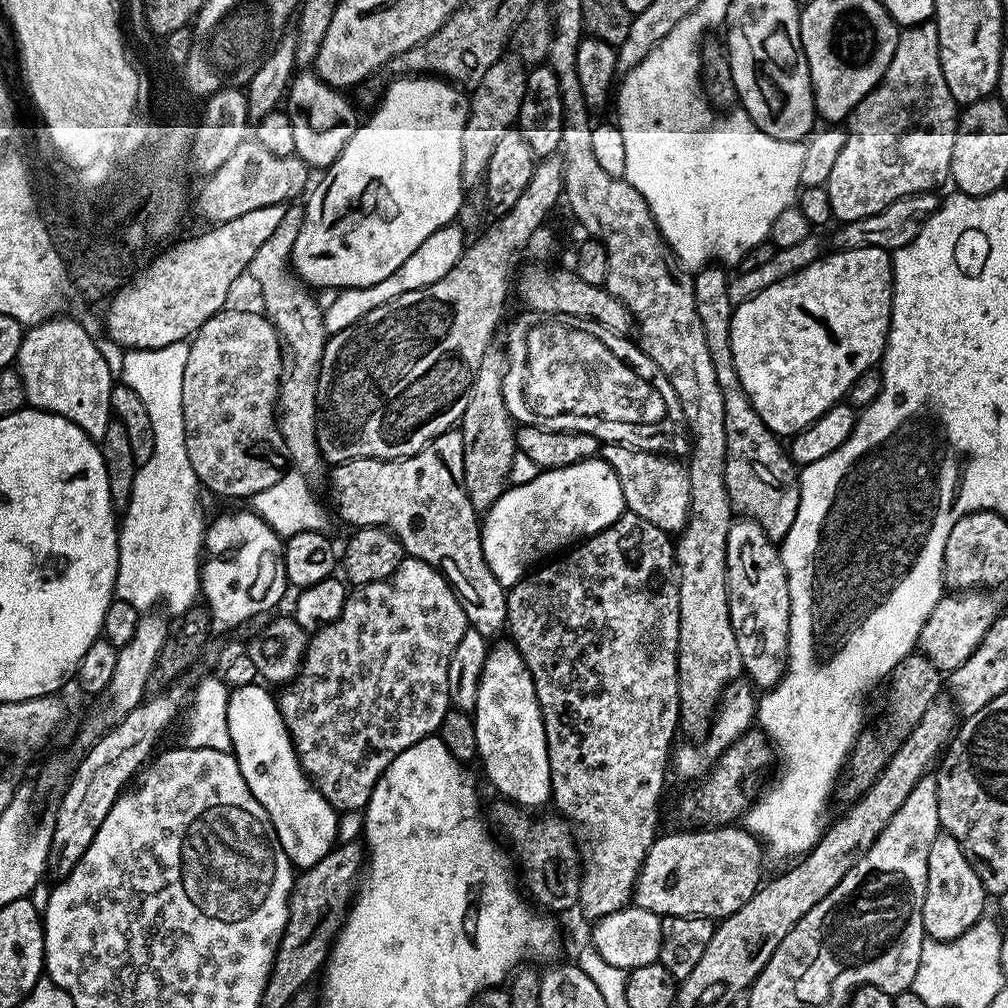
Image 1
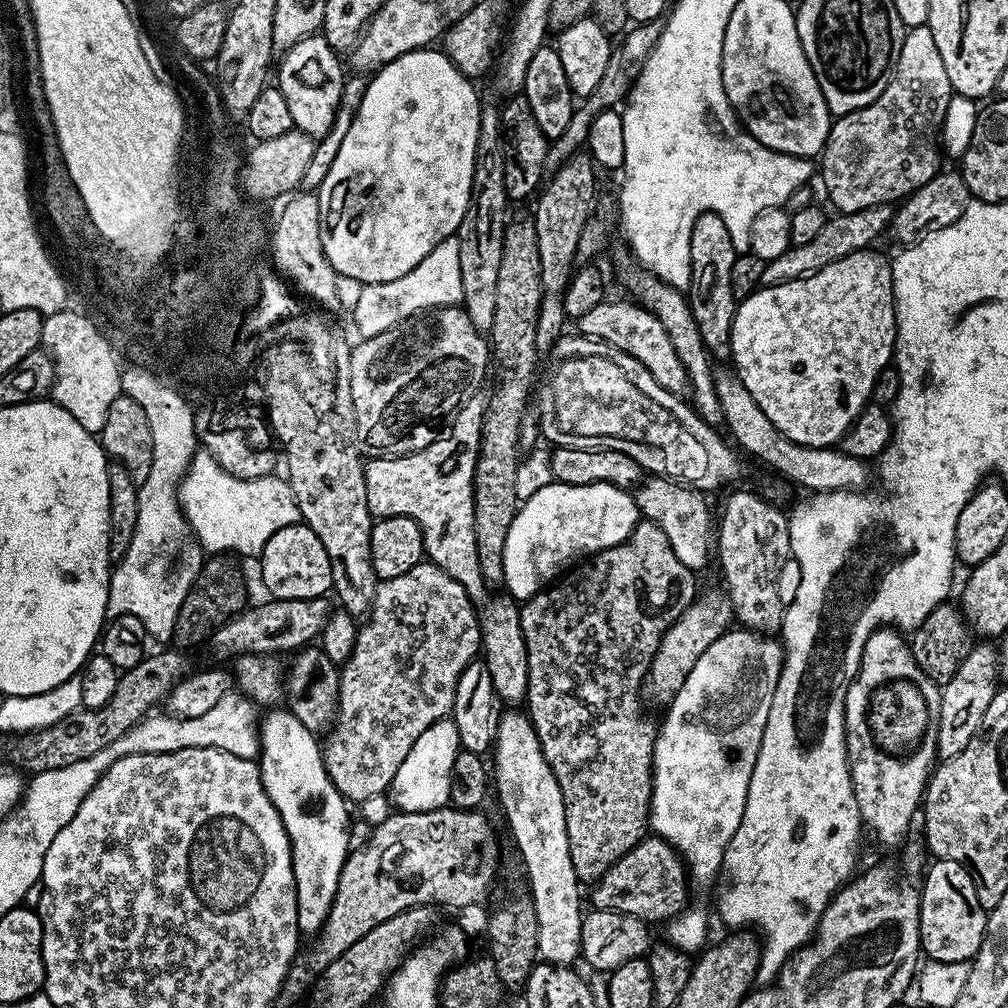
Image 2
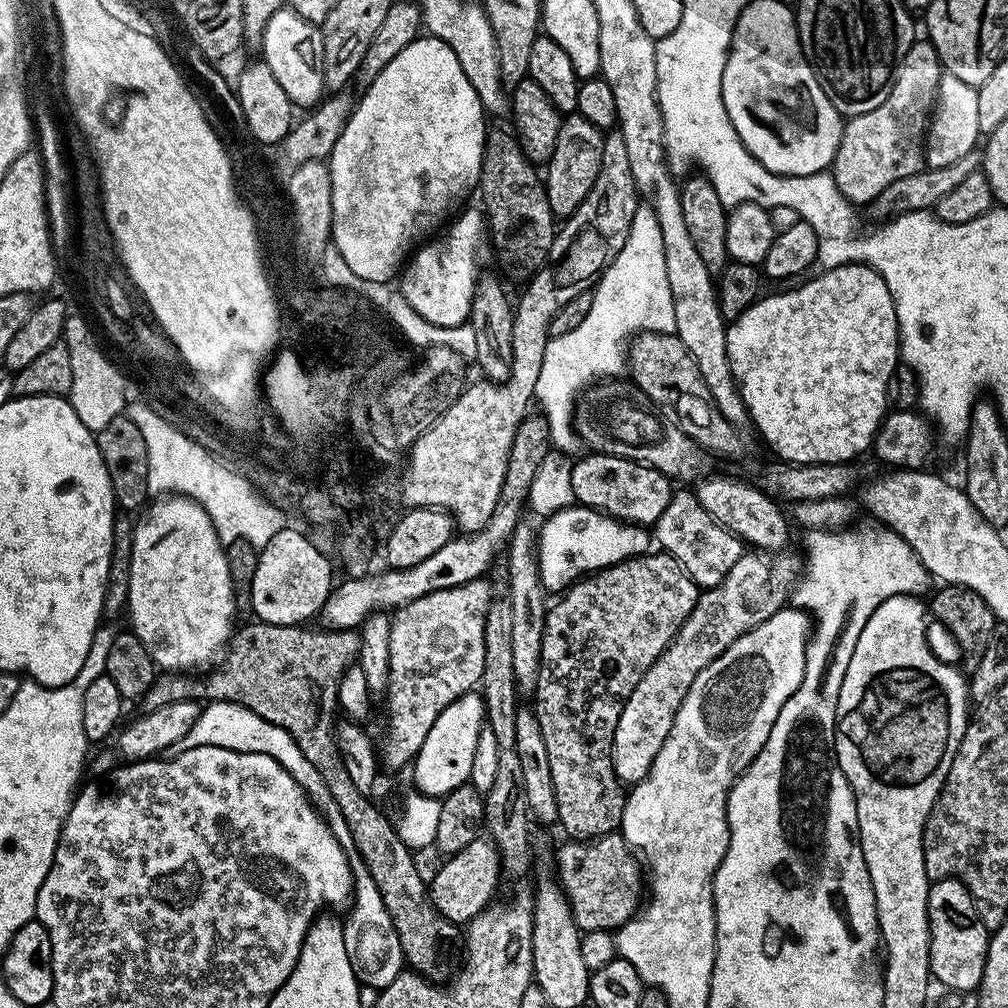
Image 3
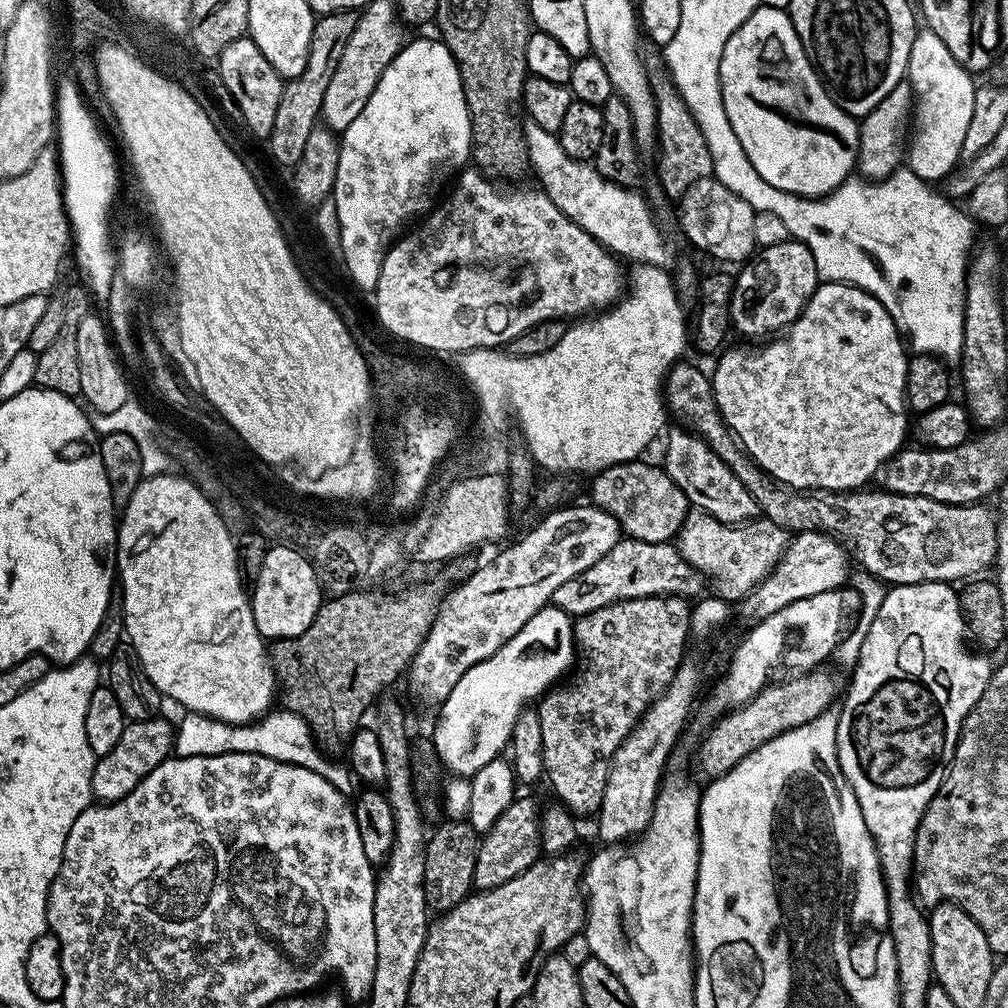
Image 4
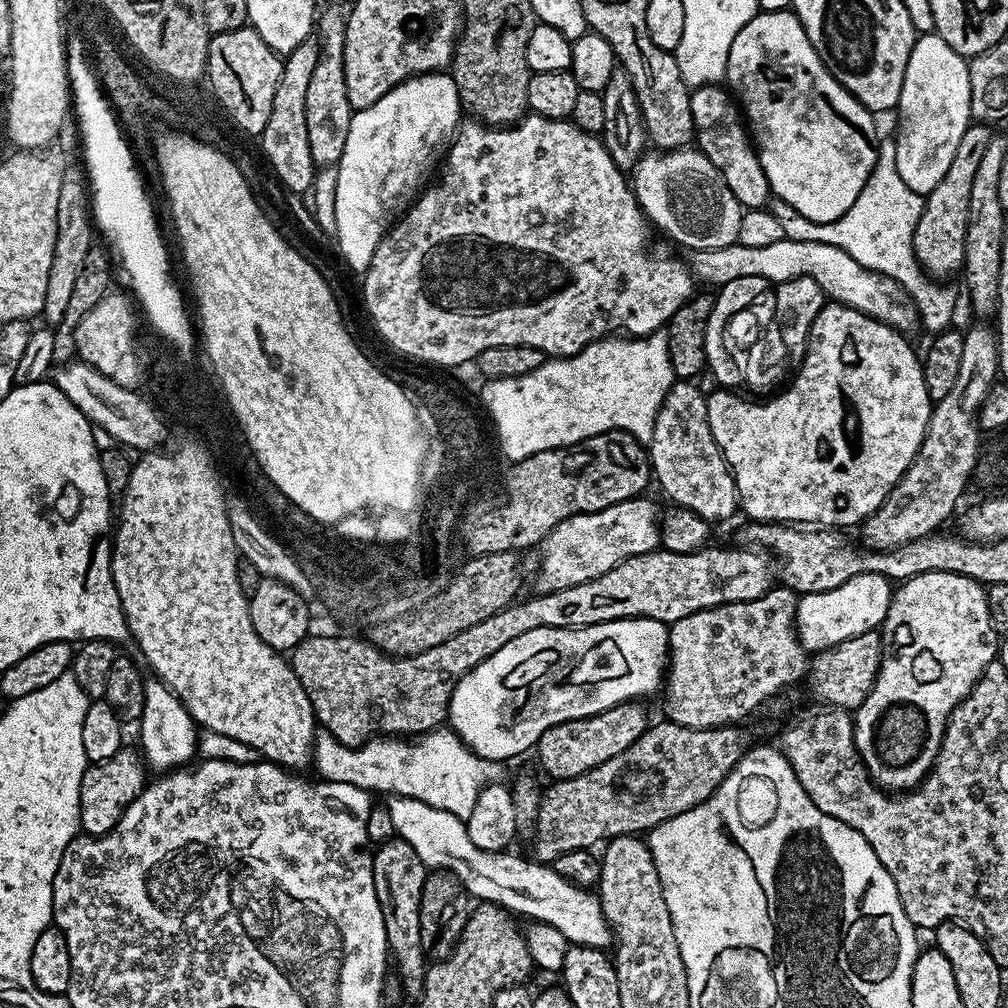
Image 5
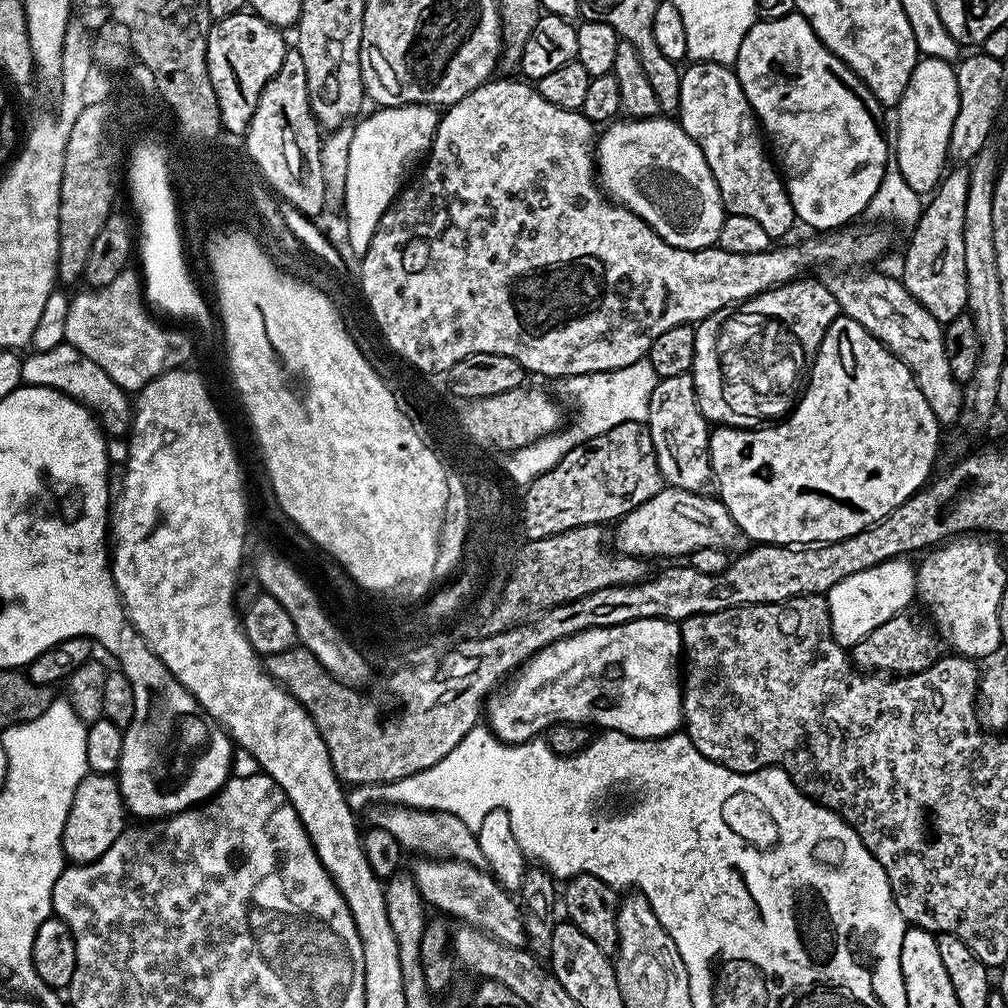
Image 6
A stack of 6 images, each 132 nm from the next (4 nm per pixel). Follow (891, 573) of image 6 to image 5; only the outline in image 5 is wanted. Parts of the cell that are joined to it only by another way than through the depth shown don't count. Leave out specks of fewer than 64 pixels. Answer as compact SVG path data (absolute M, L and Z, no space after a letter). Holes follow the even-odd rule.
M867 572L842 582L842 586L834 590L803 593L796 605L796 634L801 644L808 650L823 650L834 647L838 642L846 642L863 632L879 629L886 618L886 610L892 601L893 591L893 585L884 576Z

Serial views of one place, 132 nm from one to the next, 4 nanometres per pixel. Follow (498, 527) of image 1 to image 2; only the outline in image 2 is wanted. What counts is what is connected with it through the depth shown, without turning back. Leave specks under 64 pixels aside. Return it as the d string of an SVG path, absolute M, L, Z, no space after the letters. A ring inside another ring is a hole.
M553 482L542 486L517 507L510 534L506 534L503 587L507 595L517 602L529 600L549 587L577 558L627 540L641 519L633 493L613 484L570 486Z

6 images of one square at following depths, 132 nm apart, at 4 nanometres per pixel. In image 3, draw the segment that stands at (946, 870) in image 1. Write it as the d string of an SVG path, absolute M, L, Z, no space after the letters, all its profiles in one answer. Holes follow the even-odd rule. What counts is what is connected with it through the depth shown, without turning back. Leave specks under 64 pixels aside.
M937 880L928 889L930 976L949 993L975 993L980 987L988 953L990 930L976 913L976 903L960 880Z

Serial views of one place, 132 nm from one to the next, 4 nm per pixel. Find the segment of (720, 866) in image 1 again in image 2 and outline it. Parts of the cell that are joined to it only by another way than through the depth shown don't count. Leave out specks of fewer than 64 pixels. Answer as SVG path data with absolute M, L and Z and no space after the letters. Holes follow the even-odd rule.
M652 834L631 848L602 878L591 885L593 909L633 915L645 922L667 922L689 907L690 876L679 852L671 844Z

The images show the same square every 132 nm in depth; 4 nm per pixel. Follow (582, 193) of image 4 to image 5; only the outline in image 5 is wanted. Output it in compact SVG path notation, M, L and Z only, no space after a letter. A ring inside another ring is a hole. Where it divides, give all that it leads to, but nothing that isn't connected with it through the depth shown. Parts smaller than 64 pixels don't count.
M788 237L767 246L752 247L735 243L718 248L693 249L687 255L686 262L699 283L712 284L714 288L744 277L769 280L775 285L793 280L794 277L810 277L815 279L825 297L833 303L848 305L897 331L908 332L919 321L916 304L904 292L904 288L893 279L870 271L855 262L840 247L830 246L829 243L806 242Z

